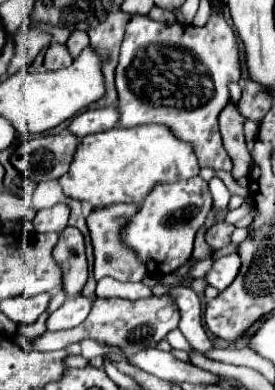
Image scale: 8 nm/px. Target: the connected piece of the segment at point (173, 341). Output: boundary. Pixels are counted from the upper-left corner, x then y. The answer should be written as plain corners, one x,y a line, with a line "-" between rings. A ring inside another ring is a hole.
173,330
173,332
167,336
167,342
169,342
173,348
177,348
177,350
193,352
193,350
191,350
191,346
185,342
185,338
183,338
183,334
179,332
179,330

